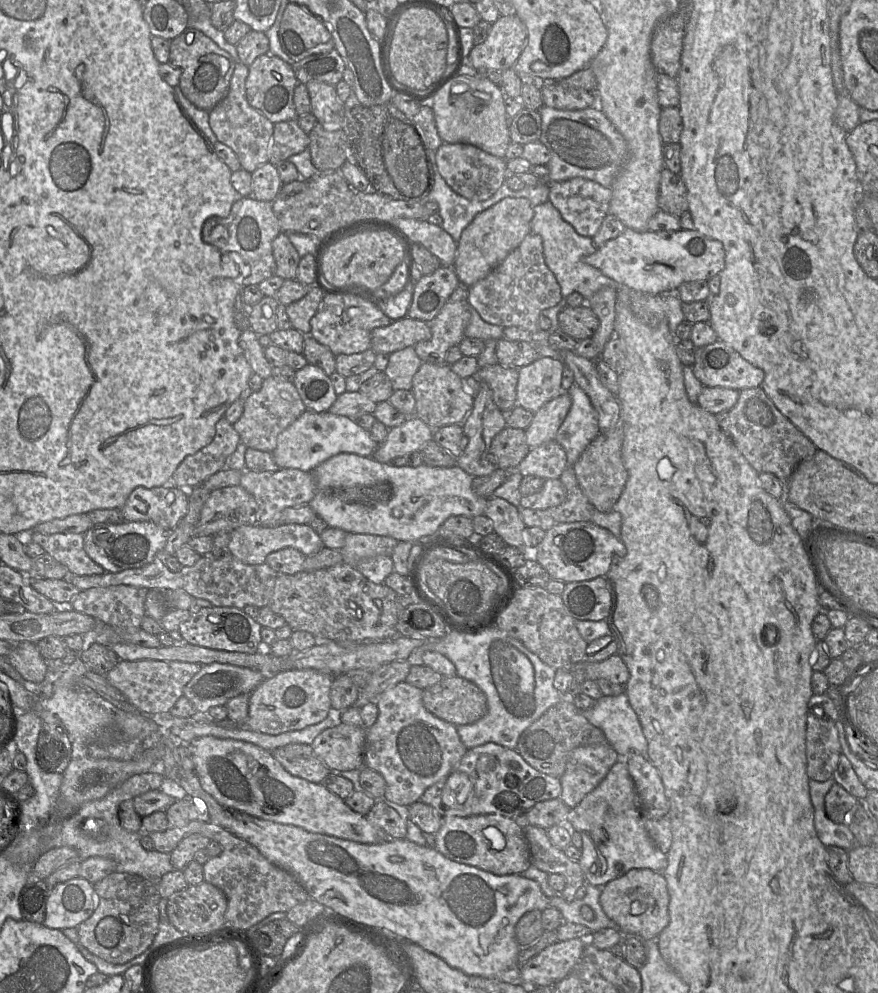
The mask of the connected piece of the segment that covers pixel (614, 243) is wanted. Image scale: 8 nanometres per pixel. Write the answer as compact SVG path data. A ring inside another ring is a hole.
M626 228L618 237L584 257L584 262L621 286L645 294L662 294L676 292L683 283L708 282L719 275L725 267L725 251L720 241L697 230L637 232Z

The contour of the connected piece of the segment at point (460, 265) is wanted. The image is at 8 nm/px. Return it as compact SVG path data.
M508 197L475 216L457 242L457 254L452 267L460 283L470 287L485 278L521 244L531 232L533 208L526 198Z

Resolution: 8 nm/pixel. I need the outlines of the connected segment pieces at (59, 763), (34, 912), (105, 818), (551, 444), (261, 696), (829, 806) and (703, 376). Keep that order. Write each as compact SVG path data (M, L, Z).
M42 722L36 759L44 771L64 773L73 759L73 745L62 722Z
M44 880L26 883L18 898L25 920L43 924L50 889Z
M157 771L134 775L104 797L84 803L64 820L59 817L59 832L50 840L44 839L44 851L69 846L77 850L80 861L94 856L111 858L116 862L115 872L136 874L150 882L158 882L163 875L175 870L170 853L145 850L140 842L143 832L130 832L124 829L118 817L118 808L125 800L134 799L150 790L160 789L163 780L164 776Z
M551 440L536 448L531 448L517 470L523 477L531 475L544 480L559 479L567 466L564 449L556 440Z
M313 669L281 671L270 678L265 678L250 693L248 717L243 724L228 718L214 723L225 728L246 728L269 735L302 730L321 722L332 710L330 688L333 676L335 675Z
M834 783L824 798L825 813L832 822L849 826L859 801L839 784Z
M721 340L699 347L691 366L694 376L705 387L723 387L737 391L761 387L764 372L740 356Z

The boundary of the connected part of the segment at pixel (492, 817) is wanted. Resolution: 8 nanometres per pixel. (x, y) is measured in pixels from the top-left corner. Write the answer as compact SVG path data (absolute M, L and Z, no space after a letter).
M499 814L443 817L442 826L435 836L436 849L448 859L495 875L522 874L531 865L524 828L514 819Z

